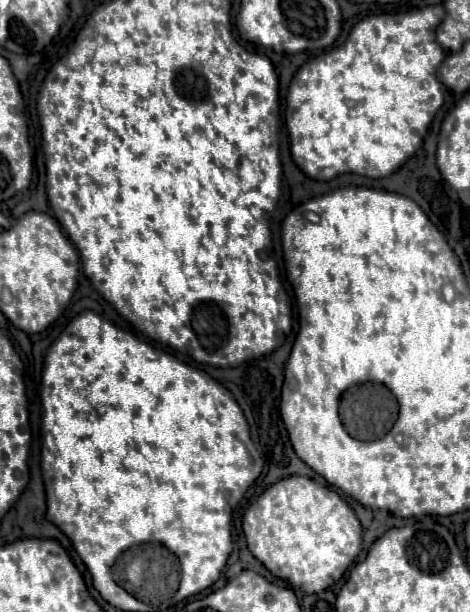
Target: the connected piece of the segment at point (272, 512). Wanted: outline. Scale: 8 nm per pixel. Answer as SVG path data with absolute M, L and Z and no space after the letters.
M287 476L287 478L277 480L277 482L271 484L269 488L265 488L265 492L263 492L263 494L245 510L241 524L243 524L245 540L247 540L247 546L249 546L251 554L253 554L257 560L261 560L261 562L265 564L265 568L267 568L271 574L275 574L275 576L281 578L281 580L287 580L291 586L295 586L295 588L299 588L301 592L307 592L307 594L323 592L325 588L333 586L333 584L345 574L345 570L349 568L349 564L357 558L357 554L359 554L359 550L361 550L361 532L363 532L363 530L361 530L361 522L357 520L353 508L351 508L335 490L331 490L331 488L327 488L327 486L315 482L313 478L307 478L307 476Z

